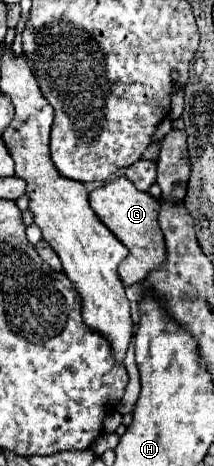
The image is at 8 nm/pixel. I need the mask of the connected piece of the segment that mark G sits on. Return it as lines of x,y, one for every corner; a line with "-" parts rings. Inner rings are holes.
118,177
110,181
104,187
98,187
90,193
90,207
98,215
98,219
120,239
130,255
120,263
118,275
124,285
136,285
146,275
154,269
158,269
164,263
164,235
158,227
158,213
160,213
160,203
148,193
142,193
134,187
134,183
126,177

